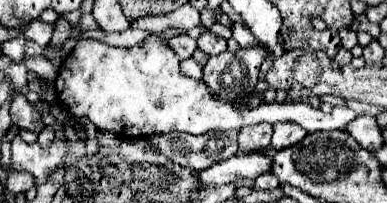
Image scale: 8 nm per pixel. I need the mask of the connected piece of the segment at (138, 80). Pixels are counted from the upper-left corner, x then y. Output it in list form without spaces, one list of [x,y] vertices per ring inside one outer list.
[[[147,38],[143,44],[133,48],[117,48],[97,40],[81,40],[63,60],[55,80],[55,90],[59,102],[73,114],[73,118],[79,120],[87,116],[97,130],[109,130],[121,138],[139,138],[169,130],[189,134],[223,132],[259,122],[295,122],[307,132],[345,130],[345,126],[357,118],[357,114],[347,106],[335,106],[331,114],[325,114],[307,102],[293,100],[283,104],[261,104],[257,108],[219,100],[201,80],[191,80],[179,72],[179,58],[159,38]]]

